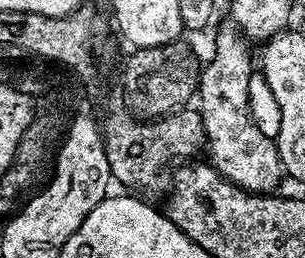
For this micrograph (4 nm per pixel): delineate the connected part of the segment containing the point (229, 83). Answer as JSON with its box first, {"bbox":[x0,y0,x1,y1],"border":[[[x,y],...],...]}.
{"bbox":[198,33,282,195],"border":[[[220,33],[216,37],[216,50],[212,53],[212,62],[203,66],[198,86],[198,108],[204,124],[207,160],[213,169],[239,189],[248,193],[268,195],[282,178],[280,152],[276,150],[275,140],[268,137],[256,126],[252,113],[248,110],[248,88],[252,85],[252,57],[248,54],[248,45],[236,33]]]}

